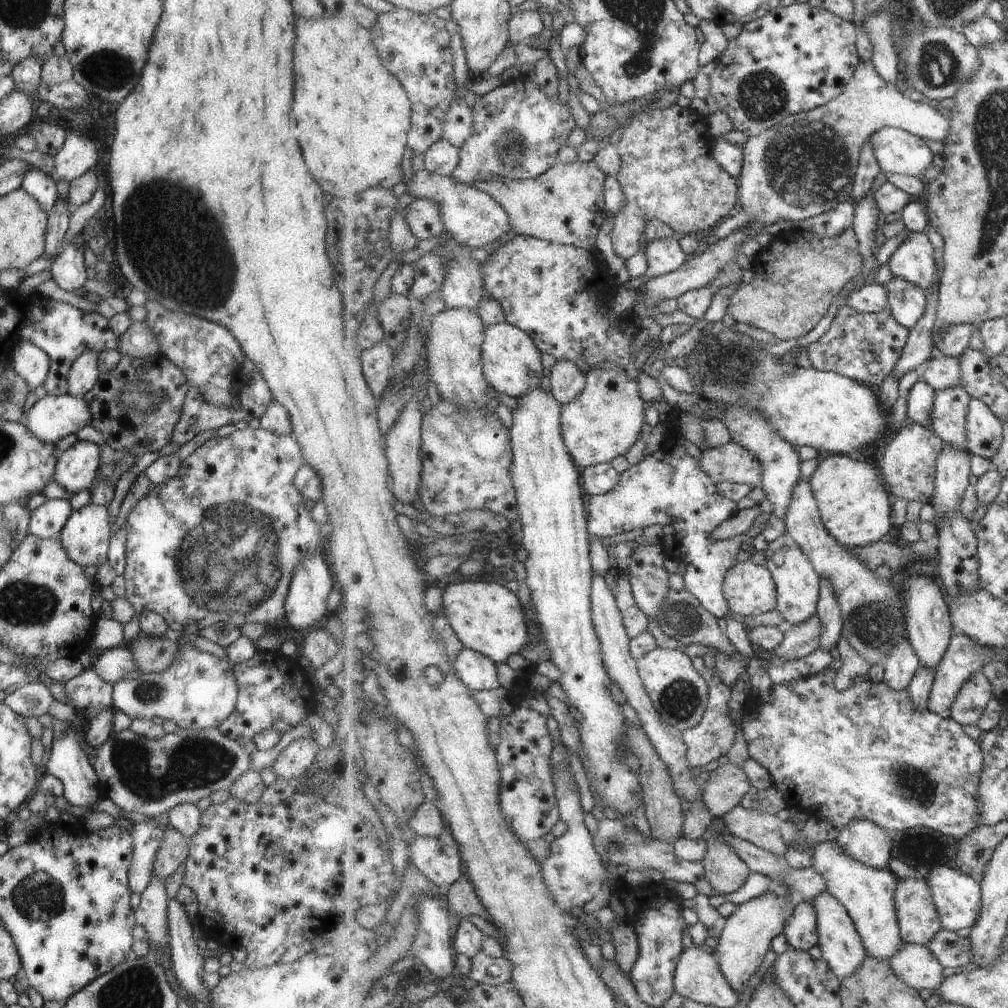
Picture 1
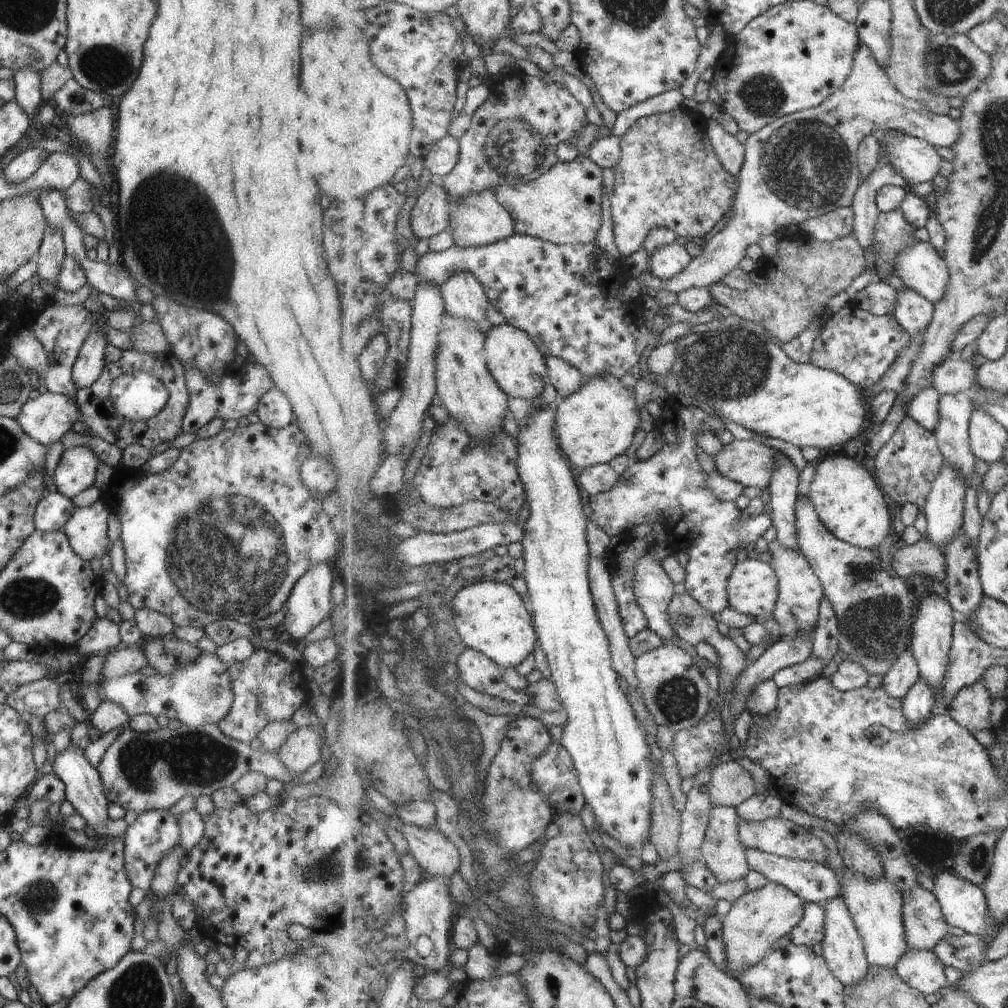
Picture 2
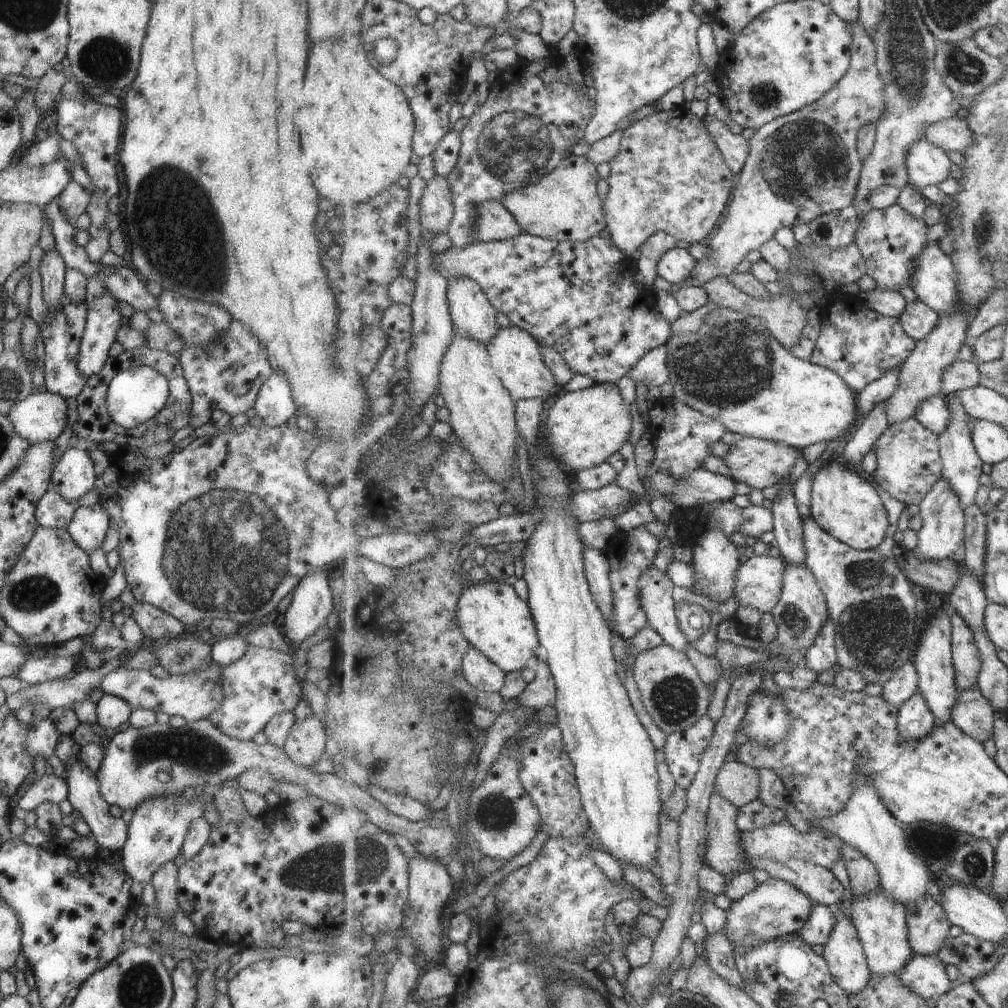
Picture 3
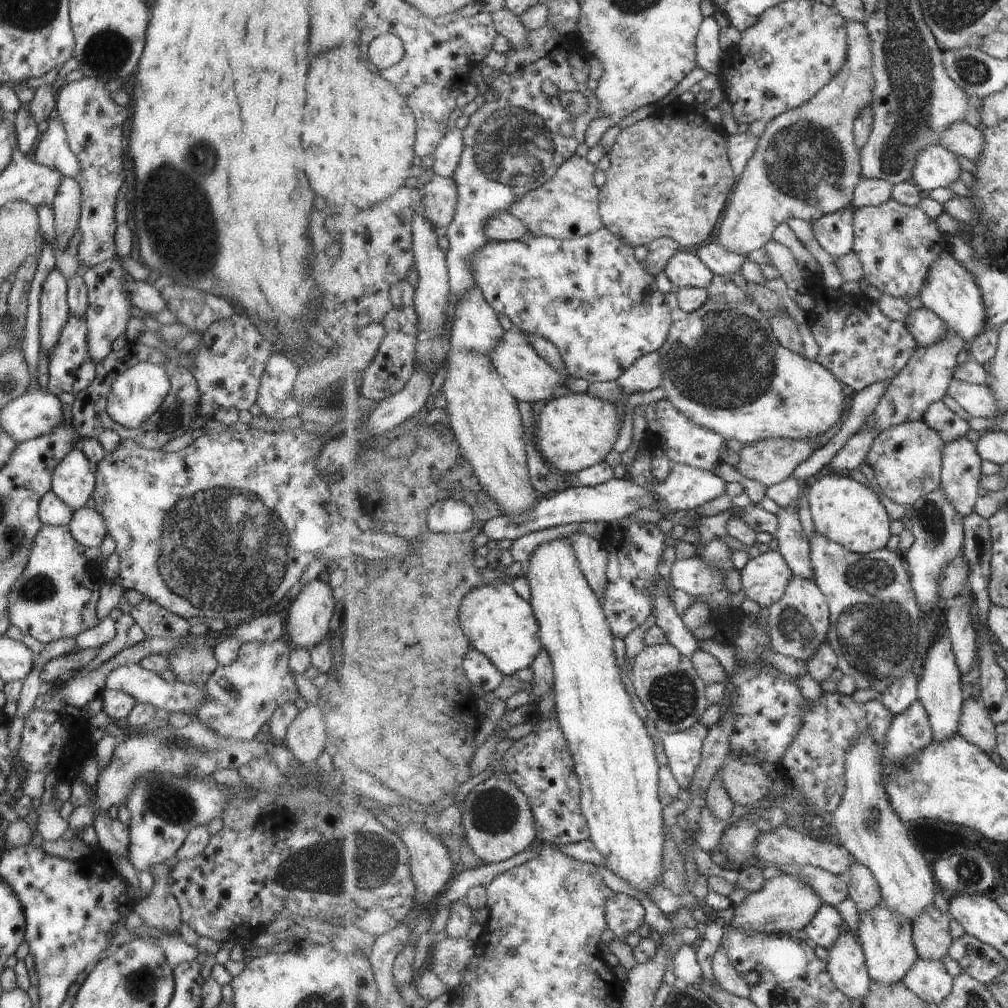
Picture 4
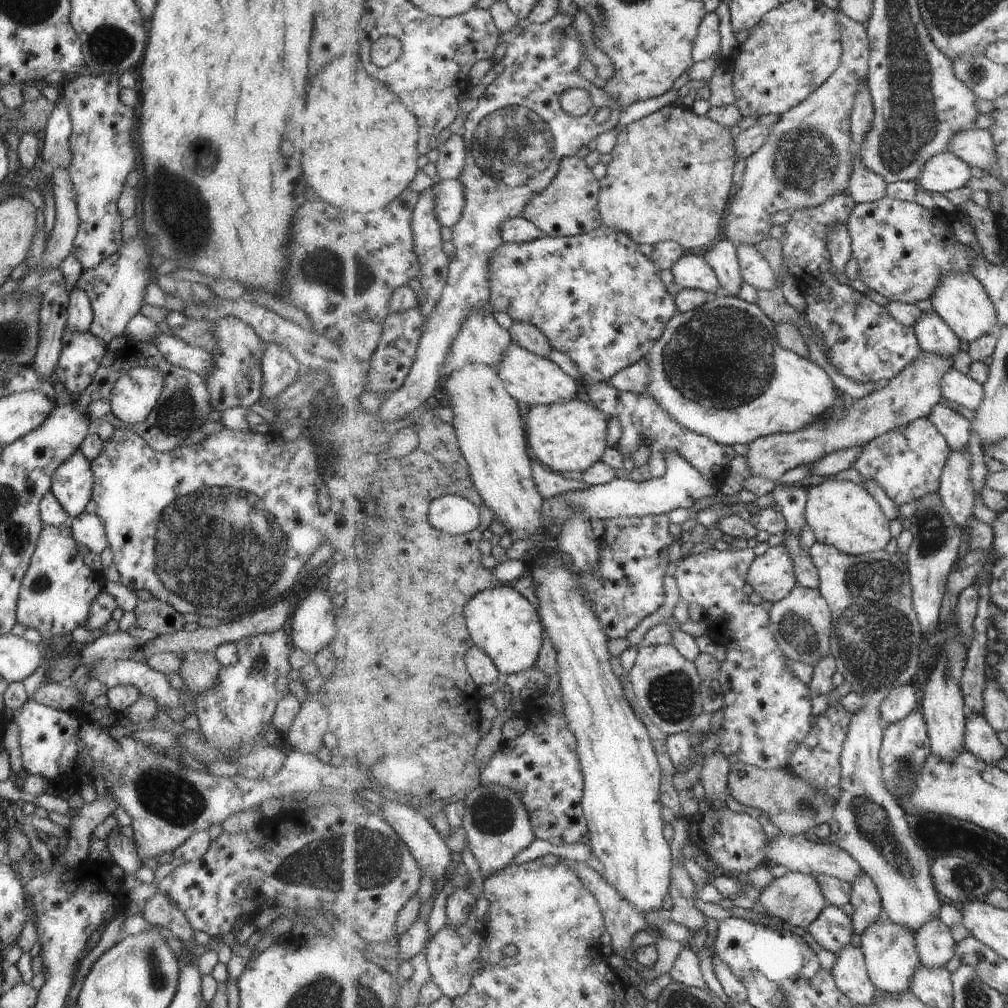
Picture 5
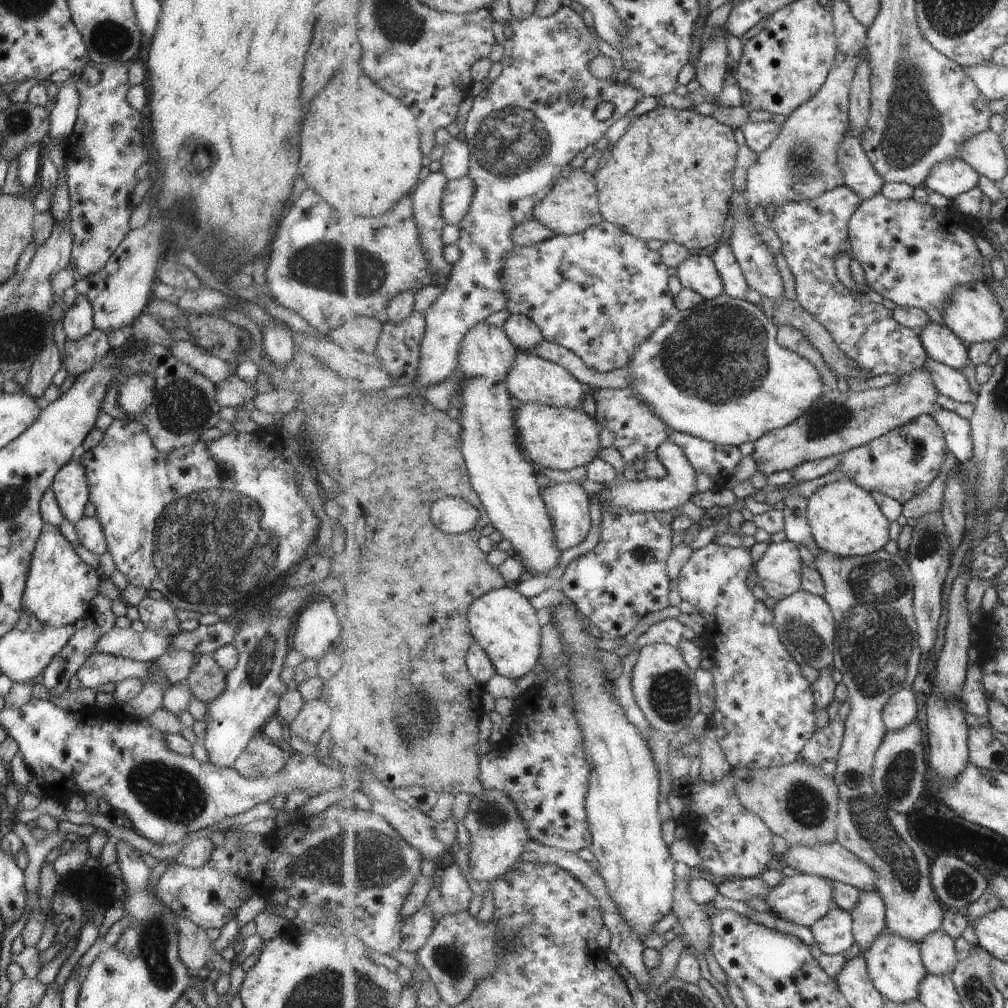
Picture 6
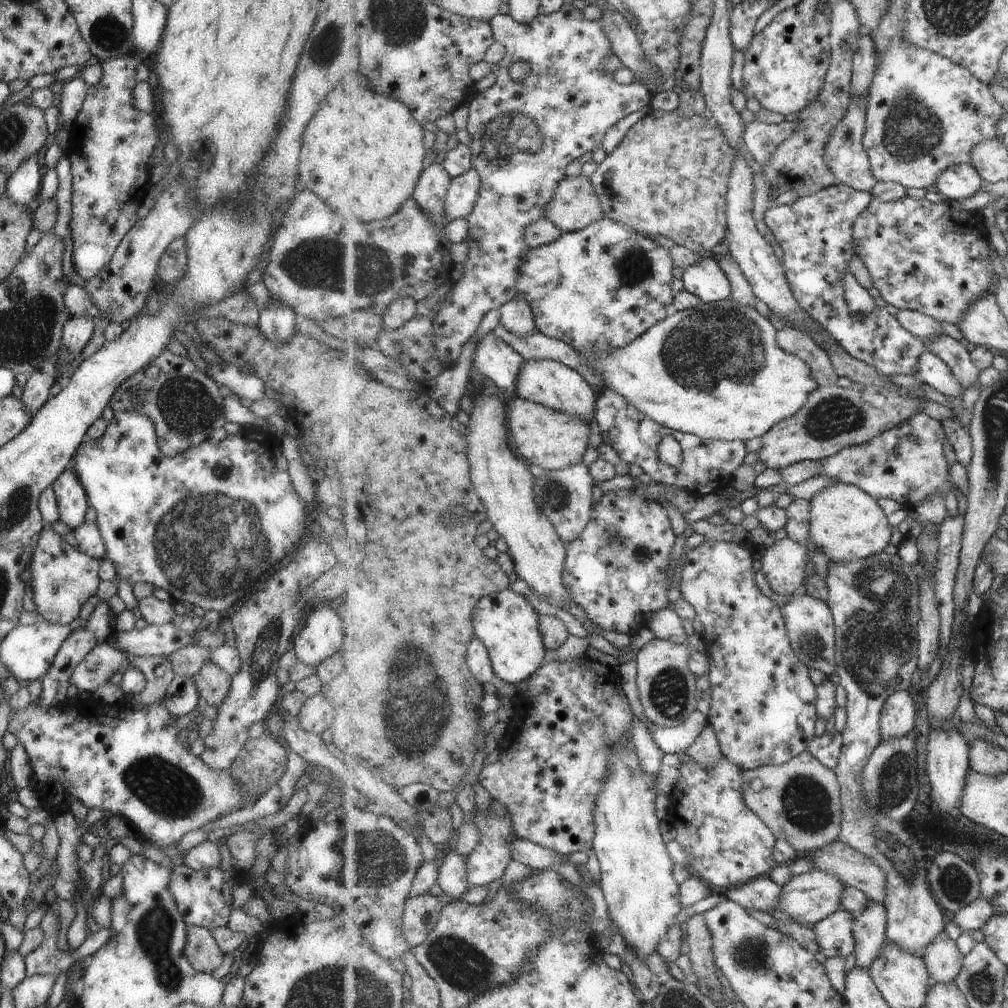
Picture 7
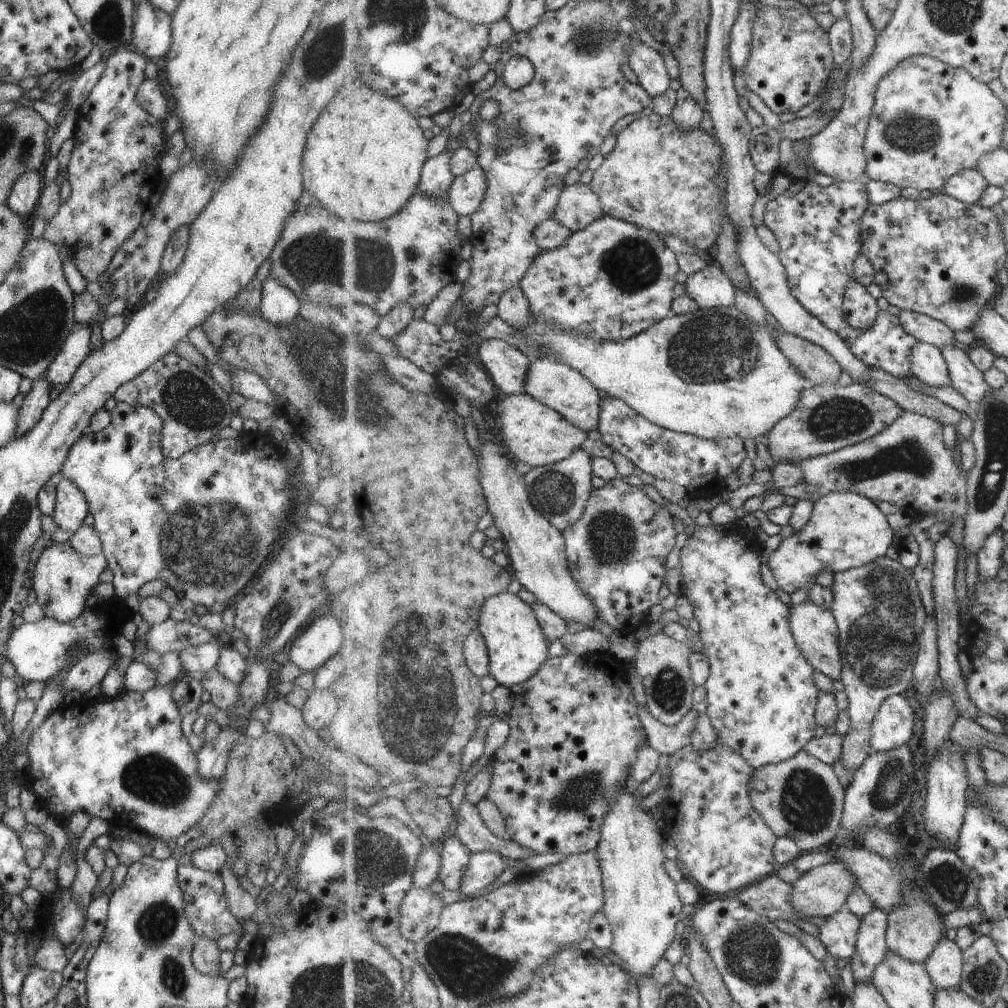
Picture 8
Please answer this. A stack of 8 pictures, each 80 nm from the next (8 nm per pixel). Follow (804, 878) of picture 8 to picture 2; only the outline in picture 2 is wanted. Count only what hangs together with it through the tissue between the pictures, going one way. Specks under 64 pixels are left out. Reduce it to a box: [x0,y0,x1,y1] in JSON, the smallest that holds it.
[721,882,807,979]

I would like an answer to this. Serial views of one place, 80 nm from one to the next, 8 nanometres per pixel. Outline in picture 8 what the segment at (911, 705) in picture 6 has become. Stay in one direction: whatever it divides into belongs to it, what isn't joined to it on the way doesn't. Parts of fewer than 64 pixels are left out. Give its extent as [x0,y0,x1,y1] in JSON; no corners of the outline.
[872,695,919,753]

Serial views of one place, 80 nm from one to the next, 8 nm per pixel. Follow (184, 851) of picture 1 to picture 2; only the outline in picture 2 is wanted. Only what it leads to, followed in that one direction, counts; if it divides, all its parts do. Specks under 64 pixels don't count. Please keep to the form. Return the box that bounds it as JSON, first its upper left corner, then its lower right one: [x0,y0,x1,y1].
[150,843,186,900]

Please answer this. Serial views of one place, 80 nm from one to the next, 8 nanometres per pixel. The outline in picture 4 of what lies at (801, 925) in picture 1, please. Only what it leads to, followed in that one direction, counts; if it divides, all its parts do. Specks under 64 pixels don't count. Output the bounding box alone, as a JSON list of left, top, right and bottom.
[804,905,849,950]

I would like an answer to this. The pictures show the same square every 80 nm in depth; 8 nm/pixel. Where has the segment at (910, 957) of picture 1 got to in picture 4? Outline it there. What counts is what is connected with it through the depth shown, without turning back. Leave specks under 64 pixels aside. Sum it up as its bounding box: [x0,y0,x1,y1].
[903,959,954,1006]

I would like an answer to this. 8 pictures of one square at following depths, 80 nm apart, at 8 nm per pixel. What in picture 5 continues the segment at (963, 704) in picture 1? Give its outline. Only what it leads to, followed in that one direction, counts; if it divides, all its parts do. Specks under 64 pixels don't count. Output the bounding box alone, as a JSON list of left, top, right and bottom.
[965,713,1007,764]

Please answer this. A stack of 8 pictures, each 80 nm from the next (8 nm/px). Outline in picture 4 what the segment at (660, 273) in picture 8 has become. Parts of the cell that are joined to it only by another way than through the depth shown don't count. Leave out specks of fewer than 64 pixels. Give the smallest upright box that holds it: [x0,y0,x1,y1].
[473,227,673,384]

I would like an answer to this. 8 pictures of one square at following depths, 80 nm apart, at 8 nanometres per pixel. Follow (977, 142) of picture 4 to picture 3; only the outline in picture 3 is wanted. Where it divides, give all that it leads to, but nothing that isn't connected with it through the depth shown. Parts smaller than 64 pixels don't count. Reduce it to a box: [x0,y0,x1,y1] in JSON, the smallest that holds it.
[925,118,973,155]

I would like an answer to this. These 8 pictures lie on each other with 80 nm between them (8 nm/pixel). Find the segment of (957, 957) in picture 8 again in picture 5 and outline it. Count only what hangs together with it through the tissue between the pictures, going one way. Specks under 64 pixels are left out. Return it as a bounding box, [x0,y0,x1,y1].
[916,918,955,967]

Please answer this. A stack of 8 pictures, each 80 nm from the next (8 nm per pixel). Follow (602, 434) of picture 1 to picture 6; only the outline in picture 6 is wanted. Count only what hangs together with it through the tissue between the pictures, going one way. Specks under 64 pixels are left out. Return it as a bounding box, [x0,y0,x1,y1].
[516,404,601,472]

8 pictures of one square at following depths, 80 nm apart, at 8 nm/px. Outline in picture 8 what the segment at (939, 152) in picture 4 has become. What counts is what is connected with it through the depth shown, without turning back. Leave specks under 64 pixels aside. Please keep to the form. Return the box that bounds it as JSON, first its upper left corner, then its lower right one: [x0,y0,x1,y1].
[942,168,989,205]

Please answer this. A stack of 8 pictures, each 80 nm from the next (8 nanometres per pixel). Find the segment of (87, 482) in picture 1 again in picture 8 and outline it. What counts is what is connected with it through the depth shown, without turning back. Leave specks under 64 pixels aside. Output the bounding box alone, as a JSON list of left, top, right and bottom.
[52,477,88,533]

